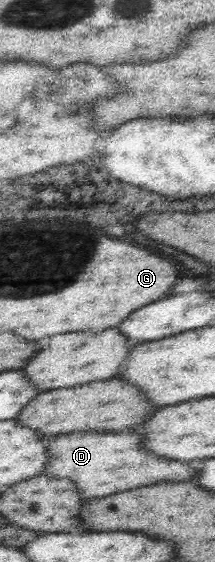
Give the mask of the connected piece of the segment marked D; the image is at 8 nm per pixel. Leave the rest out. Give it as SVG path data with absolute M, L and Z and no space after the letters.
M70 433L70 436L55 435L48 438L44 445L50 458L41 474L72 481L76 485L78 497L84 502L92 498L104 498L122 490L132 490L138 486L150 486L160 480L166 482L196 480L194 466L190 466L188 462L162 460L152 454L146 454L142 442L132 434Z

